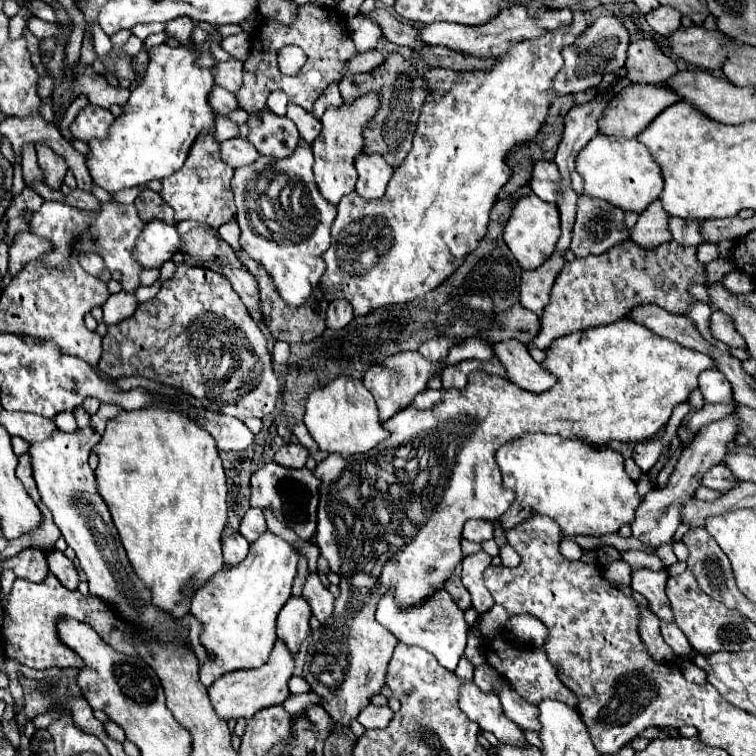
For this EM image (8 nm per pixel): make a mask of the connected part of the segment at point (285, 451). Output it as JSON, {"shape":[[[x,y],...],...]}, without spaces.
{"shape":[[[289,443],[289,445],[283,445],[283,447],[275,453],[273,461],[279,463],[279,465],[283,465],[283,467],[301,469],[301,467],[305,467],[307,457],[309,457],[309,451],[307,451],[303,445],[299,445],[299,443]]]}

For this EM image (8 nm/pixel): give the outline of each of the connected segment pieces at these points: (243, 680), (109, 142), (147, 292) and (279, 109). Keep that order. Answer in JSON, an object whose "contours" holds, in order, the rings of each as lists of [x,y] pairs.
{"contours":[[[[281,639],[275,641],[275,647],[269,655],[269,661],[263,667],[257,669],[237,669],[231,673],[225,673],[219,677],[211,687],[209,687],[209,701],[215,707],[217,715],[223,719],[239,719],[239,717],[251,717],[255,711],[269,707],[269,705],[279,705],[289,697],[289,679],[293,677],[293,667],[295,667],[295,657],[287,649],[287,643]]],[[[219,27],[207,31],[207,41],[195,47],[169,47],[157,45],[149,53],[149,67],[141,85],[137,85],[123,107],[123,115],[111,125],[111,133],[105,141],[91,141],[87,165],[93,181],[105,191],[121,191],[149,183],[151,179],[163,179],[183,167],[191,145],[201,131],[211,129],[215,123],[215,111],[209,105],[211,89],[215,87],[215,67],[199,67],[199,53],[213,53],[213,39],[223,41]]],[[[157,281],[157,283],[153,283],[151,287],[139,287],[139,289],[135,291],[135,297],[137,297],[137,301],[139,301],[139,303],[151,301],[151,299],[159,293],[159,289],[161,289],[161,283]]],[[[273,91],[269,95],[269,99],[267,99],[267,107],[277,115],[285,115],[285,111],[287,111],[287,95],[281,93],[281,91]]]]}

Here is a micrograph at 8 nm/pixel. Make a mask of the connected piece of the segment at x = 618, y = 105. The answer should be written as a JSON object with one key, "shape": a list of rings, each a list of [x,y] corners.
{"shape":[[[629,83],[621,93],[617,93],[605,107],[603,117],[599,119],[601,133],[615,133],[621,137],[637,137],[647,125],[669,105],[683,101],[677,93],[671,93],[667,85],[643,85],[643,83]]]}

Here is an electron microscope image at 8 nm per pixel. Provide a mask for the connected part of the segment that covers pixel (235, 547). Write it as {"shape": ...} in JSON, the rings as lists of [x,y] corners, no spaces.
{"shape":[[[235,533],[223,541],[223,557],[225,557],[225,567],[235,567],[239,565],[249,553],[249,543],[241,533]]]}

